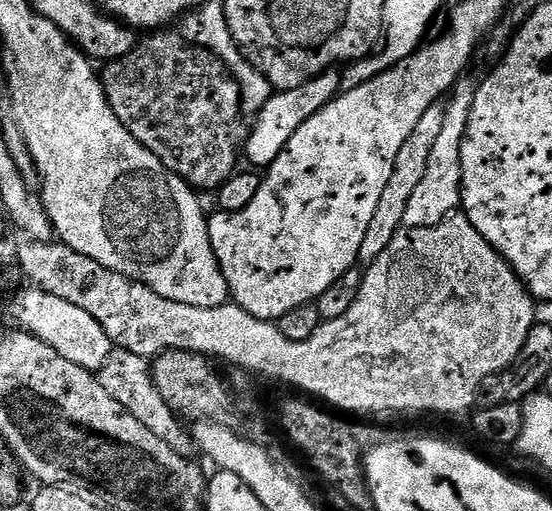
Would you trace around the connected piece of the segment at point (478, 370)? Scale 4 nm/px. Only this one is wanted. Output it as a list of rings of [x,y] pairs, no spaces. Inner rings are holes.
[[[464,213],[450,215],[443,223],[437,223],[431,227],[407,227],[398,231],[396,237],[392,237],[392,245],[388,245],[388,249],[384,249],[384,253],[380,253],[380,257],[376,257],[376,261],[365,268],[360,285],[360,297],[356,297],[352,309],[348,309],[348,313],[344,313],[344,317],[340,317],[336,321],[323,322],[322,327],[316,329],[316,333],[312,333],[312,337],[308,337],[308,341],[288,341],[288,337],[284,337],[284,333],[280,333],[280,329],[271,320],[252,317],[252,313],[248,313],[237,305],[227,305],[216,309],[200,309],[199,306],[183,305],[176,301],[170,301],[160,297],[158,293],[148,289],[143,283],[130,280],[114,270],[105,269],[104,265],[100,265],[98,261],[93,261],[92,258],[86,257],[84,254],[76,253],[71,247],[64,246],[59,242],[55,241],[48,244],[46,242],[32,242],[27,238],[20,241],[17,242],[16,246],[21,274],[25,278],[27,276],[35,288],[52,293],[53,296],[79,306],[86,313],[91,313],[119,350],[136,353],[137,356],[144,356],[147,359],[157,358],[166,351],[192,352],[197,355],[213,357],[215,360],[223,359],[224,362],[238,367],[234,369],[241,369],[243,372],[253,373],[255,376],[257,376],[256,374],[267,375],[268,378],[279,379],[282,383],[291,383],[292,386],[299,387],[300,390],[307,391],[310,395],[315,395],[315,397],[310,396],[315,400],[323,399],[323,401],[318,401],[323,404],[331,403],[331,405],[326,404],[331,408],[339,407],[339,409],[334,409],[342,413],[350,413],[346,411],[435,411],[438,415],[458,415],[461,411],[468,410],[474,402],[479,402],[482,386],[488,377],[492,377],[514,364],[520,349],[524,349],[524,345],[528,341],[530,331],[536,326],[536,300],[534,296],[520,281],[517,273],[510,268],[508,261],[504,261],[504,257],[500,257],[500,253],[496,253],[496,249],[492,249],[492,245],[488,245],[488,241],[484,241],[484,237],[476,229],[476,225],[472,225],[472,221],[468,221],[468,217]]]

